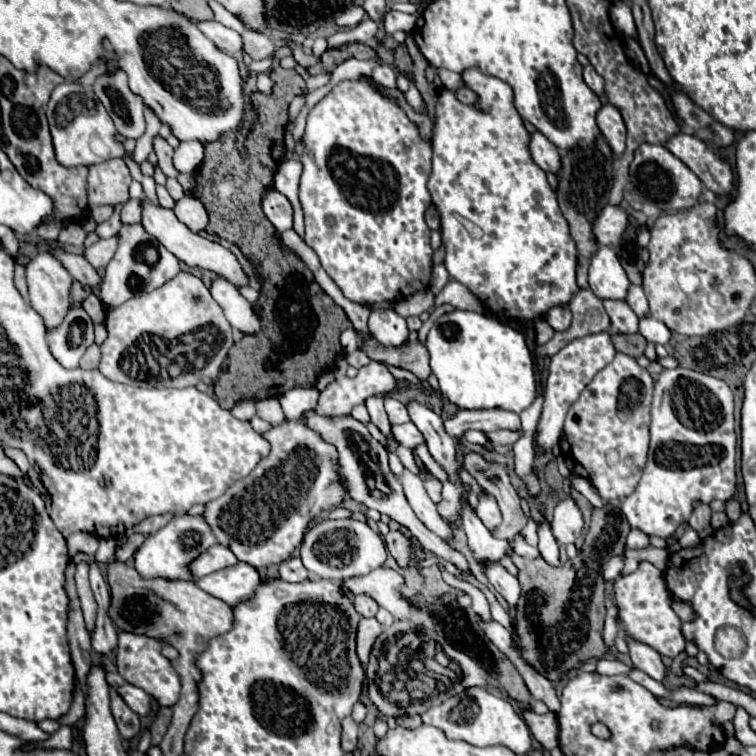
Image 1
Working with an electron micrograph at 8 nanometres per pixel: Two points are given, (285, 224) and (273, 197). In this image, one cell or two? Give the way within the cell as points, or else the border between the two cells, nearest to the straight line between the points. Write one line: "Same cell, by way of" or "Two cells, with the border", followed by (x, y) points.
Same cell, by way of (269, 212), (267, 206)

